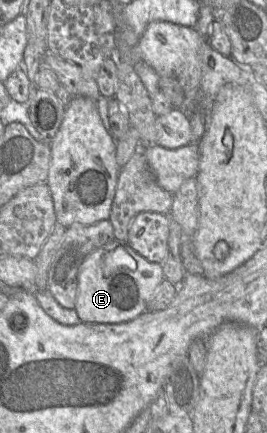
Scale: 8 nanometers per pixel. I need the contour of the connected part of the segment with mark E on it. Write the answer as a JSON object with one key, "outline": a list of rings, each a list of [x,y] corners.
{"outline":[[[116,239],[91,252],[78,270],[75,311],[81,322],[118,324],[147,310],[147,304],[164,280],[162,266],[149,262],[126,242]]]}

